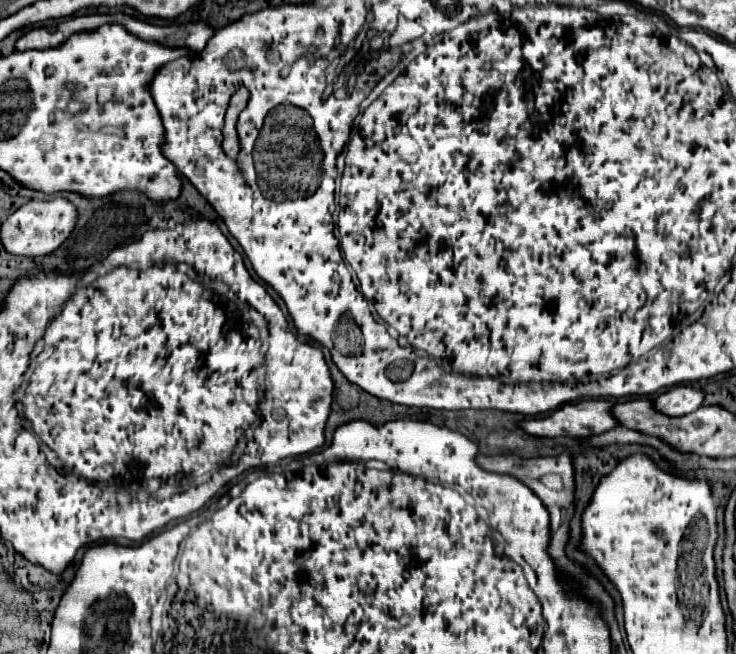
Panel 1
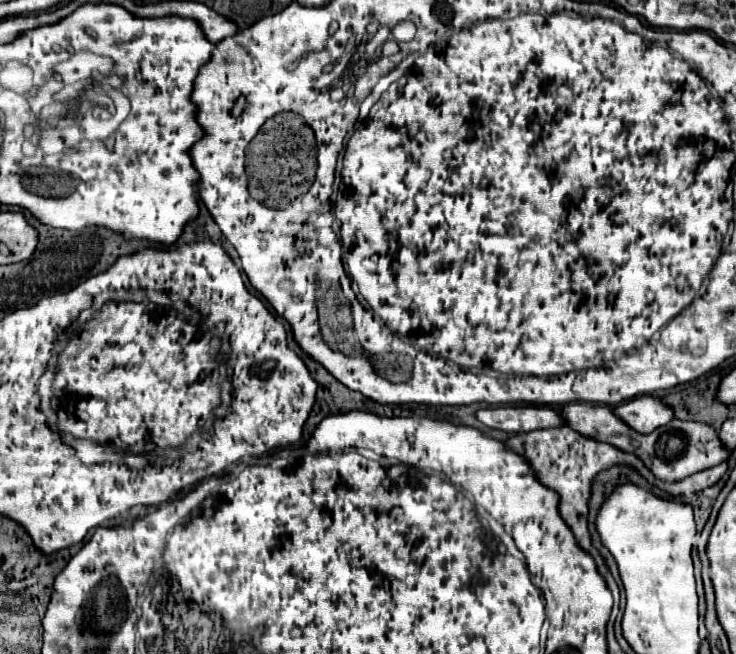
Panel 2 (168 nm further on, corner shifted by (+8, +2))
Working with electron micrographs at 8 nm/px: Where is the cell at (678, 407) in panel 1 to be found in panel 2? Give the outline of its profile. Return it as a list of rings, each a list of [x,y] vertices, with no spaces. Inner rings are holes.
[[[652,396],[634,398],[632,402],[614,406],[612,412],[638,434],[650,434],[652,430],[668,424],[674,416],[666,404],[662,404],[658,398]]]

